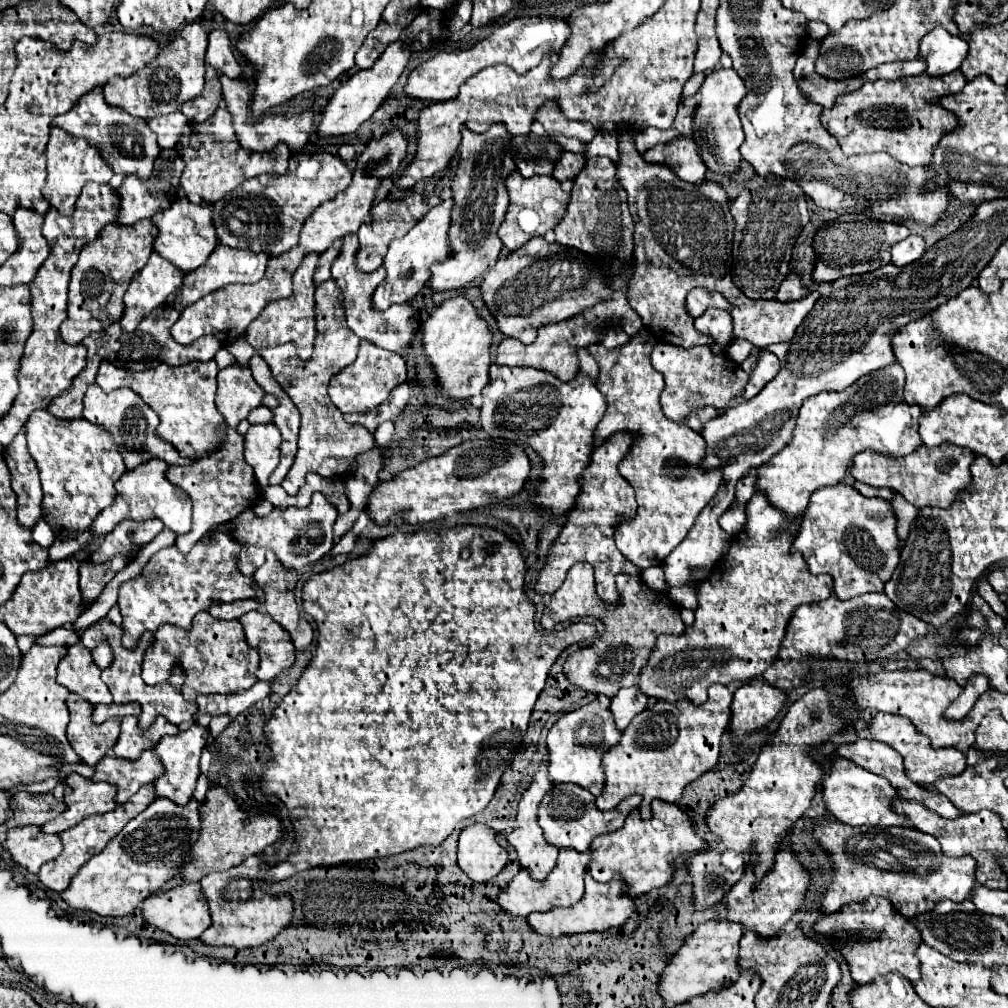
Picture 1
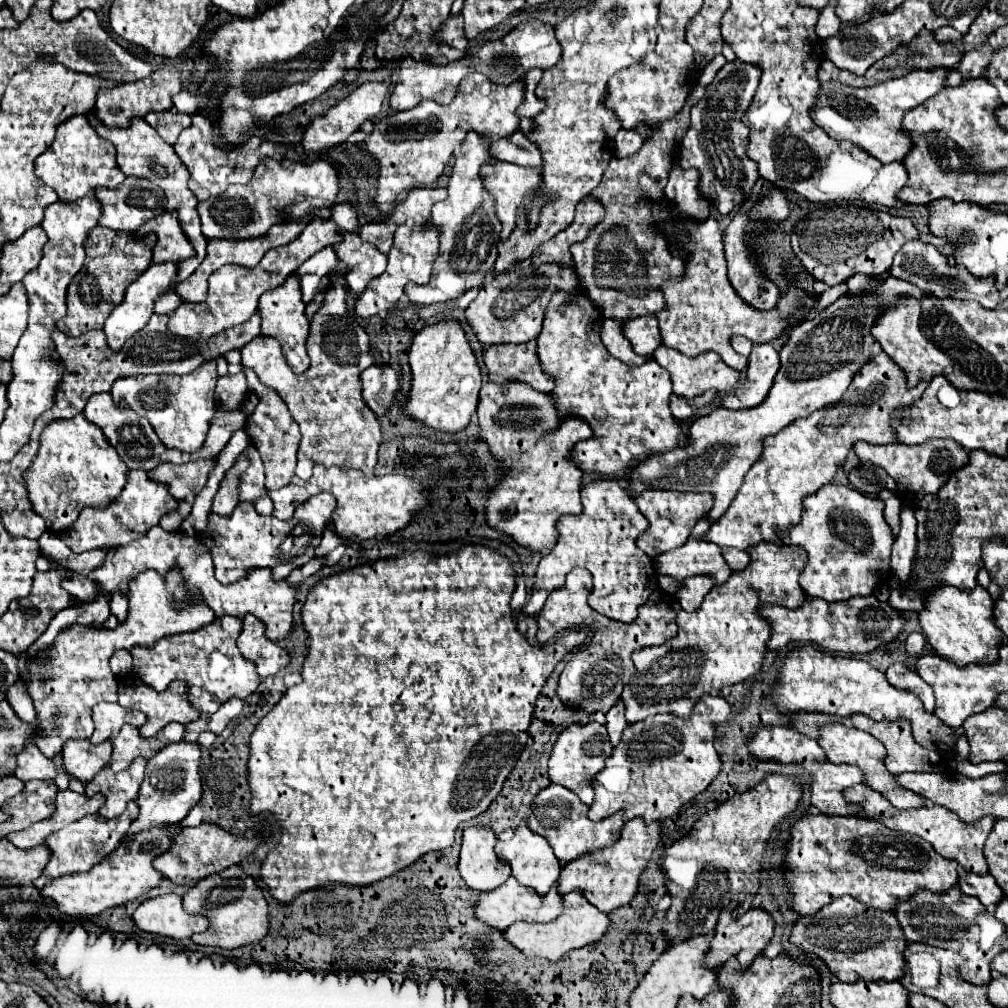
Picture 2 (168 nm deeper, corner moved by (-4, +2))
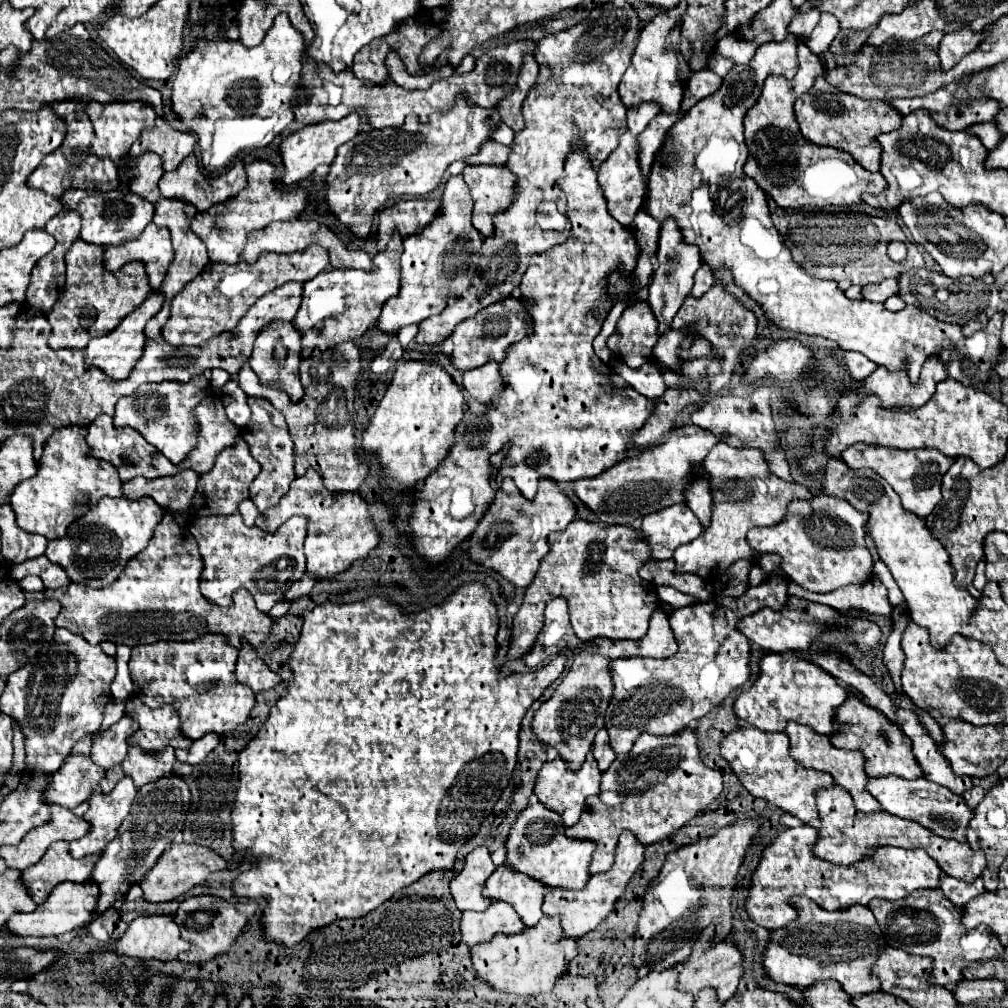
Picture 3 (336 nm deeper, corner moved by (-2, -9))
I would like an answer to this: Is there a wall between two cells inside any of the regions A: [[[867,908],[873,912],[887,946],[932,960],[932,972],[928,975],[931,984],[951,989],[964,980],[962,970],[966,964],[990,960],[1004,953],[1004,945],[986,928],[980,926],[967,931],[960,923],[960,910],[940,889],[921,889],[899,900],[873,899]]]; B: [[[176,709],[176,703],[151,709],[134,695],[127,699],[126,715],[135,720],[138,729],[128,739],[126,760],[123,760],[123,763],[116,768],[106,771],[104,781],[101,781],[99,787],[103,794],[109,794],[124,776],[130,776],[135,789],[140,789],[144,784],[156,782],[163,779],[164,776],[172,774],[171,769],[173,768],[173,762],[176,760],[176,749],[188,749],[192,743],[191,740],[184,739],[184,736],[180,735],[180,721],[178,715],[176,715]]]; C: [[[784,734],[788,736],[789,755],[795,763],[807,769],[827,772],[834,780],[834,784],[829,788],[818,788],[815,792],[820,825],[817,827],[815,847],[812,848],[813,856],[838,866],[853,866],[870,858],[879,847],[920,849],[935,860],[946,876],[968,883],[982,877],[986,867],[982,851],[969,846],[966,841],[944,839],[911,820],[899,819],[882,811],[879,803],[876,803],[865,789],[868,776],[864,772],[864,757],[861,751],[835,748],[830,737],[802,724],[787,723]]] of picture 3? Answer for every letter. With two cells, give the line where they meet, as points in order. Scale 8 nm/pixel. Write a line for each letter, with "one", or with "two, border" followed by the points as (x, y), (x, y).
A: one
B: two, border (128, 745), (135, 744), (151, 752), (159, 751), (166, 746), (175, 749)
C: two, border (834, 783), (837, 783), (851, 797), (853, 804), (860, 811), (881, 811)

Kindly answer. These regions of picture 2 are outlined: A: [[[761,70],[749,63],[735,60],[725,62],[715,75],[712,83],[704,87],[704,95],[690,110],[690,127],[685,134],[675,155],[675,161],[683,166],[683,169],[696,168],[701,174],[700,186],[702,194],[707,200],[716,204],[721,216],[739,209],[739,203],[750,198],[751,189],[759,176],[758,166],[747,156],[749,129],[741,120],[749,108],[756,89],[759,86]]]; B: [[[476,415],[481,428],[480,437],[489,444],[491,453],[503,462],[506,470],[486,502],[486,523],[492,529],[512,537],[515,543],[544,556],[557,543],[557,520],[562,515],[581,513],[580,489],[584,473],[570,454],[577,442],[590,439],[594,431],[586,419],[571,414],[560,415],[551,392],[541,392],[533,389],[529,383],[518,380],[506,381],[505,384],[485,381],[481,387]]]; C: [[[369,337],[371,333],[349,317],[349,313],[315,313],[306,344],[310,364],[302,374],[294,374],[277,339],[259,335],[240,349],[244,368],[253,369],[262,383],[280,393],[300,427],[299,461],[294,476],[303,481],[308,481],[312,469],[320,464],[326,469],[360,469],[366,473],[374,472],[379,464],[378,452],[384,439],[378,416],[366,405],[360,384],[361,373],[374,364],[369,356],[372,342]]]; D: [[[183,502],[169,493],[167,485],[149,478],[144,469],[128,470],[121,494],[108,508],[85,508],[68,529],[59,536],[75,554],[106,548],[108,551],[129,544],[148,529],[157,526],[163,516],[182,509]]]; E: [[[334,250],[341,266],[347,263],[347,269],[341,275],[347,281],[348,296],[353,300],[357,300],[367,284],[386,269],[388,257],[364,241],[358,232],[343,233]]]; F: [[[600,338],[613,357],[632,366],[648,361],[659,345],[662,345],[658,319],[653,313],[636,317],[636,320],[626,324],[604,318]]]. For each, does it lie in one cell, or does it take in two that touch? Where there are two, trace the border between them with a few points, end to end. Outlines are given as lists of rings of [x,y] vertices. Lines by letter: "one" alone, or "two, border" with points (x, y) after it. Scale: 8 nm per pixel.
A: one
B: one
C: one
D: one
E: one
F: two, border (622, 324), (623, 334), (632, 348), (638, 354), (650, 357)

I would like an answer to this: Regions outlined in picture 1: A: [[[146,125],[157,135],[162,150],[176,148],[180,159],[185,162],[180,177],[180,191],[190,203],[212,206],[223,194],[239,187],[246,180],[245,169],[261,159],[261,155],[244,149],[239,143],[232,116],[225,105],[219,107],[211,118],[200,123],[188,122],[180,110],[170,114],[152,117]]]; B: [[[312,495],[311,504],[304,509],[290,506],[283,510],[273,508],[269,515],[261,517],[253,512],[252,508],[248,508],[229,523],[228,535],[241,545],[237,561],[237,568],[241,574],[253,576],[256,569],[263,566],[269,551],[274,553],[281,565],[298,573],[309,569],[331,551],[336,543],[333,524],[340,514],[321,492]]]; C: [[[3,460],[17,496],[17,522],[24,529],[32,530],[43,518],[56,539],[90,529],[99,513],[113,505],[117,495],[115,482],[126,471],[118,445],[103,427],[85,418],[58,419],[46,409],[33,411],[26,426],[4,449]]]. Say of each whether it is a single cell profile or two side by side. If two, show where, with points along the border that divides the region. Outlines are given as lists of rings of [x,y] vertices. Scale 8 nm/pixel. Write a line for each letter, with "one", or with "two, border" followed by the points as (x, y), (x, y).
A: two, border (188, 122), (176, 140), (174, 147)
B: one
C: two, border (26, 426), (26, 449), (37, 469), (40, 489), (42, 491), (42, 517)

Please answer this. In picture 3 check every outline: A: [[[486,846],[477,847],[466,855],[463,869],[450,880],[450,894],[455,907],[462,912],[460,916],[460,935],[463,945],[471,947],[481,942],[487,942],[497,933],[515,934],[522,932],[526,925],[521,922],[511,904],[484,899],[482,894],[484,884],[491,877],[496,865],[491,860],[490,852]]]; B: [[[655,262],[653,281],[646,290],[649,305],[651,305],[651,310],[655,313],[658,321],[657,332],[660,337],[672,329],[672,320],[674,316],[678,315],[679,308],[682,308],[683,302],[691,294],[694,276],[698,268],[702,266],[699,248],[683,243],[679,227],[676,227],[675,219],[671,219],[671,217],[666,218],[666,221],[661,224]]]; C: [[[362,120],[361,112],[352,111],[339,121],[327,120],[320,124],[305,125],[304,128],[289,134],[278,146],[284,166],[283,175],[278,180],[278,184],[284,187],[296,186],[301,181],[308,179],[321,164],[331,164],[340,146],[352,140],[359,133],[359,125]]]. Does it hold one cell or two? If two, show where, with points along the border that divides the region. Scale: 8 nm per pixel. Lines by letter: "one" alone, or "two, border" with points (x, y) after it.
A: two, border (492, 901), (483, 911), (465, 910), (462, 913)
B: one
C: one

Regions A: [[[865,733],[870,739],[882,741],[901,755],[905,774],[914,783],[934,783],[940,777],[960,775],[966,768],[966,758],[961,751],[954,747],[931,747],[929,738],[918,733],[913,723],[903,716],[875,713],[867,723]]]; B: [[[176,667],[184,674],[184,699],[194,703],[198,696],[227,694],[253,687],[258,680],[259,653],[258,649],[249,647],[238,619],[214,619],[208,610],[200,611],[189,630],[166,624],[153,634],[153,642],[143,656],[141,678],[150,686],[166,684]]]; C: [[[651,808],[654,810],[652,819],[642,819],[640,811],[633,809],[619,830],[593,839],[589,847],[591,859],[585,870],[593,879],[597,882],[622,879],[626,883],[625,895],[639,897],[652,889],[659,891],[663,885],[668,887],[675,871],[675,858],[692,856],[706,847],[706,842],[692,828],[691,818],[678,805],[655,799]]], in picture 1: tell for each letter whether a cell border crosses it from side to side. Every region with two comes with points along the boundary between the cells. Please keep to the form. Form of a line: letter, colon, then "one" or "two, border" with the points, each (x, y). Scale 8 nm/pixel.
A: one
B: one
C: one

